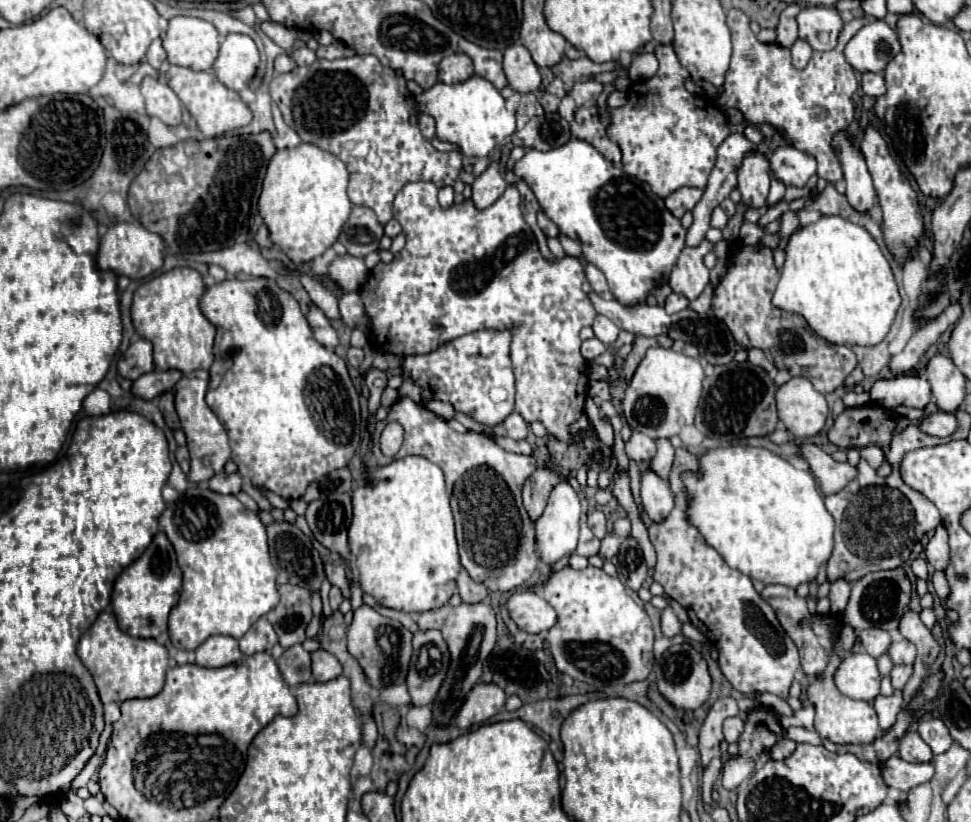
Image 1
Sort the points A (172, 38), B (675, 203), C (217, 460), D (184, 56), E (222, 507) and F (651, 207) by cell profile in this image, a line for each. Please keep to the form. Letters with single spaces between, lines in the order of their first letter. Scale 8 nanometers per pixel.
A D
B
C
E
F

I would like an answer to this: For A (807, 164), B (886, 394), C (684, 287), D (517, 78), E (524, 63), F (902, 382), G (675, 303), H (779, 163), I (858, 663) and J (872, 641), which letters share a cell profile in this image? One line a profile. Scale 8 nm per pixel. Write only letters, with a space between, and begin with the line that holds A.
A H
B F
C
D E
G
I
J

